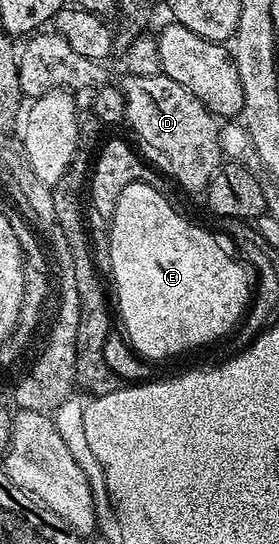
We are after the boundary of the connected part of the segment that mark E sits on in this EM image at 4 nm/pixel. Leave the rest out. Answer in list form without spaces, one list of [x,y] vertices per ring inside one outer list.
[[[130,182],[118,195],[109,224],[110,280],[116,284],[114,301],[120,304],[120,317],[124,320],[122,329],[132,348],[153,362],[163,357],[176,357],[187,349],[208,345],[228,332],[231,334],[241,324],[250,305],[250,277],[245,266],[231,252],[228,254],[206,230],[187,221],[164,197],[163,192],[146,182]]]

